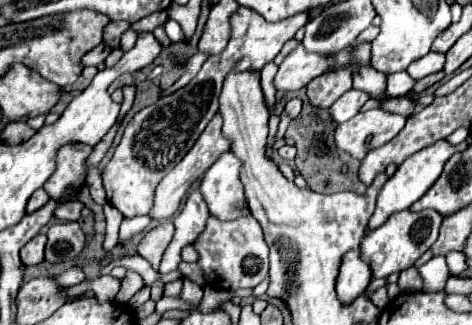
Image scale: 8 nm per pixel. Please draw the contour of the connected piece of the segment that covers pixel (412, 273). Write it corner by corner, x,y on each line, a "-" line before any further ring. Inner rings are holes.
408,267
398,277
400,291
420,291
422,289
422,277
416,267

